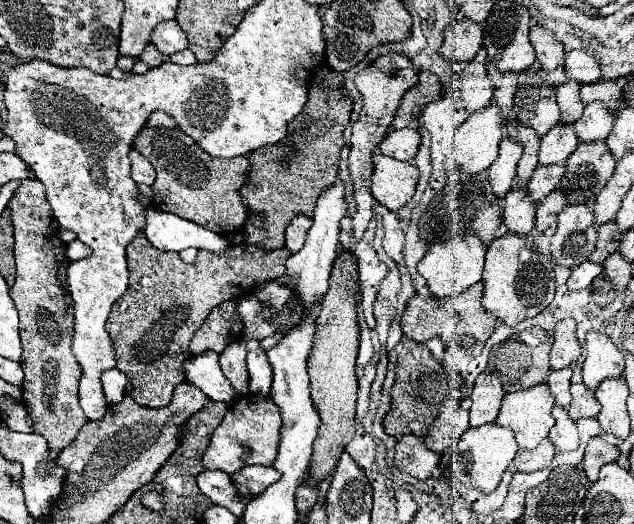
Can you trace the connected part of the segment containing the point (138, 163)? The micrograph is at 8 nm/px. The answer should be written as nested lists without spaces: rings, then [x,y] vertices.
[[[136,149],[130,151],[130,161],[132,161],[132,179],[136,183],[152,185],[154,179],[156,179],[156,173],[154,173],[152,163],[144,155],[140,155]]]

